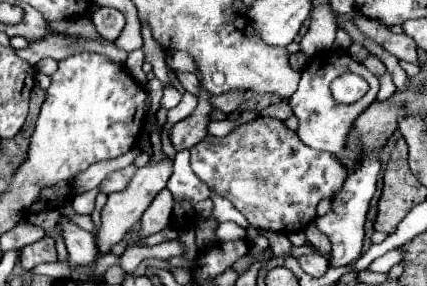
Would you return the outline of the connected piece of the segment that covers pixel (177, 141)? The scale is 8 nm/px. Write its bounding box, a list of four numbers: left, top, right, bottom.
[169,92,213,152]

